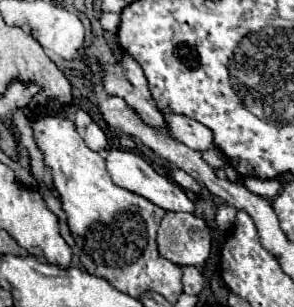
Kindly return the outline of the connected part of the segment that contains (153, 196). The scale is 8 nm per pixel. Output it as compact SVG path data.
M109 149L107 155L105 155L105 163L107 163L107 171L109 171L109 177L113 179L115 185L131 191L131 193L137 193L145 199L149 199L151 203L155 203L157 207L165 209L165 211L183 211L183 213L191 213L195 215L195 203L185 195L185 191L175 185L173 181L169 181L167 177L159 175L143 157L139 157L137 153L133 151L127 151L127 149Z

